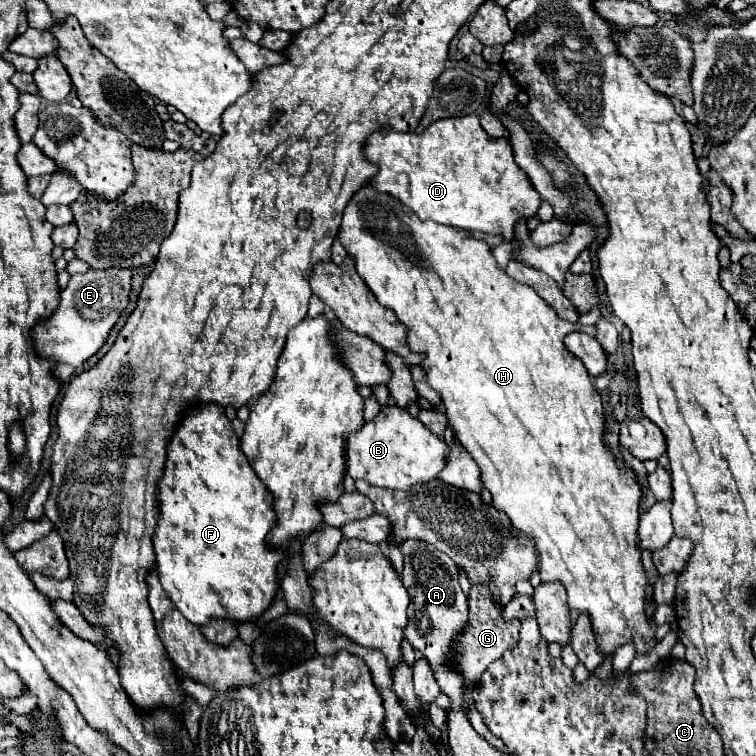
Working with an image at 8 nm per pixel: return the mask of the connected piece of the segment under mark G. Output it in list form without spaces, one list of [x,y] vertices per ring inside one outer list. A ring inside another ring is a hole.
[[[472,586],[468,604],[470,604],[468,626],[466,626],[464,634],[458,638],[458,642],[454,644],[456,662],[462,670],[466,686],[474,684],[478,680],[478,674],[482,674],[482,670],[486,670],[486,666],[490,666],[494,660],[498,660],[508,648],[514,648],[520,640],[520,622],[518,620],[504,622],[502,620],[500,608],[494,606],[490,602],[490,596],[486,594],[486,586]]]

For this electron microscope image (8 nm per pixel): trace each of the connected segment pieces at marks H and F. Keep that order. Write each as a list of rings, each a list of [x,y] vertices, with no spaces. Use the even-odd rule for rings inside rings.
[[[364,184],[354,194],[348,208],[344,210],[344,220],[342,220],[342,226],[338,232],[338,240],[342,242],[346,252],[354,258],[356,272],[362,276],[362,280],[374,292],[376,300],[382,306],[390,308],[398,316],[398,320],[408,326],[410,348],[414,352],[426,354],[426,362],[422,364],[422,368],[426,372],[426,382],[434,390],[438,390],[438,394],[442,396],[448,424],[454,428],[456,438],[460,440],[460,444],[470,452],[470,456],[478,464],[482,484],[492,494],[492,506],[496,510],[504,510],[514,528],[518,528],[534,538],[538,554],[540,554],[538,572],[541,582],[562,582],[568,592],[570,610],[580,610],[580,612],[590,614],[590,620],[594,624],[596,638],[598,638],[598,644],[600,644],[600,650],[604,652],[604,656],[608,656],[610,652],[614,652],[618,646],[622,646],[626,642],[634,642],[638,654],[650,652],[656,644],[656,640],[654,640],[656,624],[646,620],[644,606],[652,602],[652,586],[648,584],[648,576],[642,566],[642,554],[636,546],[636,542],[638,542],[636,530],[638,530],[638,520],[640,520],[638,506],[640,506],[642,490],[634,478],[634,472],[630,468],[620,470],[614,462],[614,456],[610,454],[610,448],[604,444],[604,422],[606,422],[604,408],[602,408],[602,400],[594,386],[592,376],[586,374],[586,368],[572,354],[566,354],[566,348],[562,346],[562,338],[570,330],[580,330],[580,324],[570,324],[570,322],[562,320],[556,314],[556,310],[550,308],[534,292],[532,286],[522,284],[522,282],[510,278],[504,270],[500,270],[500,266],[496,264],[496,260],[492,256],[492,248],[484,240],[476,240],[476,238],[468,236],[464,230],[438,226],[434,222],[422,222],[412,210],[406,210],[394,196],[382,194],[382,192],[374,190],[370,184]]]
[[[214,404],[194,406],[192,410],[186,412],[184,422],[180,422],[178,430],[174,432],[174,438],[168,444],[168,460],[166,460],[164,476],[162,476],[160,488],[158,488],[158,502],[160,502],[160,518],[158,518],[156,532],[154,532],[158,578],[162,582],[162,588],[170,596],[170,600],[182,612],[182,616],[196,626],[204,626],[212,618],[226,618],[226,620],[236,620],[236,622],[254,622],[254,620],[258,620],[270,608],[274,596],[278,594],[278,588],[280,588],[280,584],[278,584],[278,566],[280,566],[284,556],[280,552],[276,552],[274,548],[268,548],[268,544],[266,544],[266,534],[276,524],[276,516],[274,516],[274,508],[272,508],[272,494],[262,484],[262,480],[258,478],[258,474],[254,472],[254,468],[248,464],[246,456],[242,454],[240,440],[234,434],[230,420],[224,416],[224,410],[220,406],[214,406]]]

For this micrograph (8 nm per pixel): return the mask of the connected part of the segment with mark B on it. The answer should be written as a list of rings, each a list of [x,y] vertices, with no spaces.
[[[384,406],[384,408],[380,410],[380,414],[378,414],[372,422],[366,422],[358,432],[354,432],[354,434],[348,436],[348,440],[346,440],[346,474],[348,474],[350,478],[354,478],[354,480],[366,480],[366,482],[370,482],[372,486],[380,486],[380,488],[410,490],[410,486],[414,486],[414,484],[418,484],[418,482],[430,482],[430,480],[436,478],[436,474],[438,474],[438,472],[442,470],[442,466],[446,464],[446,452],[448,452],[448,446],[444,444],[444,440],[442,440],[440,436],[432,434],[418,418],[412,418],[412,416],[408,414],[408,410],[402,410],[402,408],[398,408],[398,406]]]

